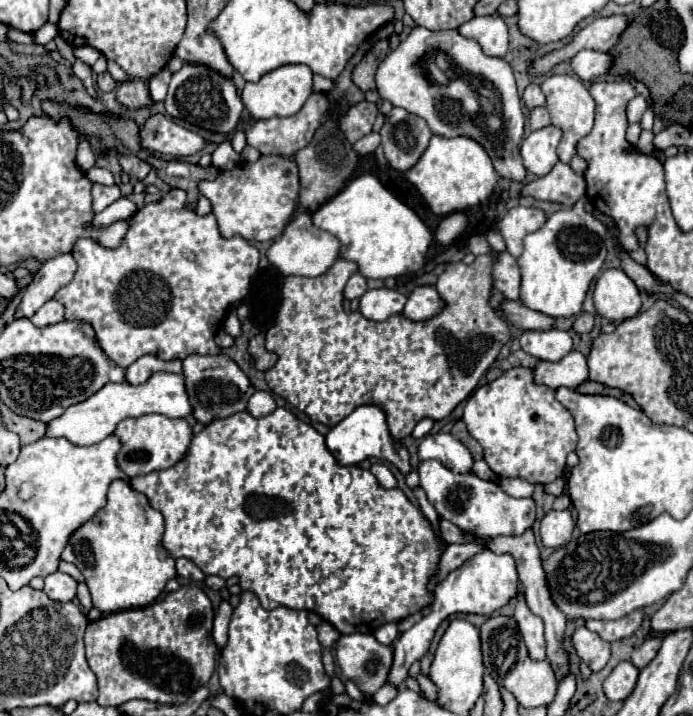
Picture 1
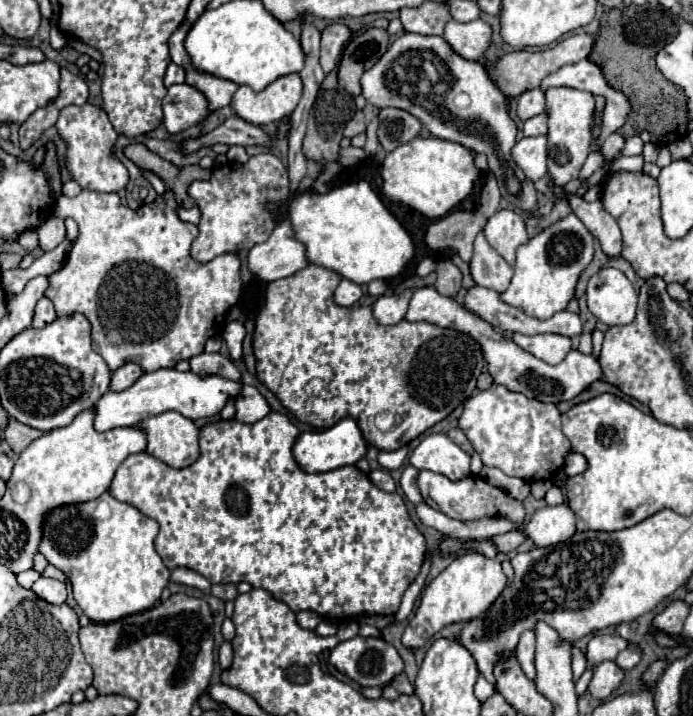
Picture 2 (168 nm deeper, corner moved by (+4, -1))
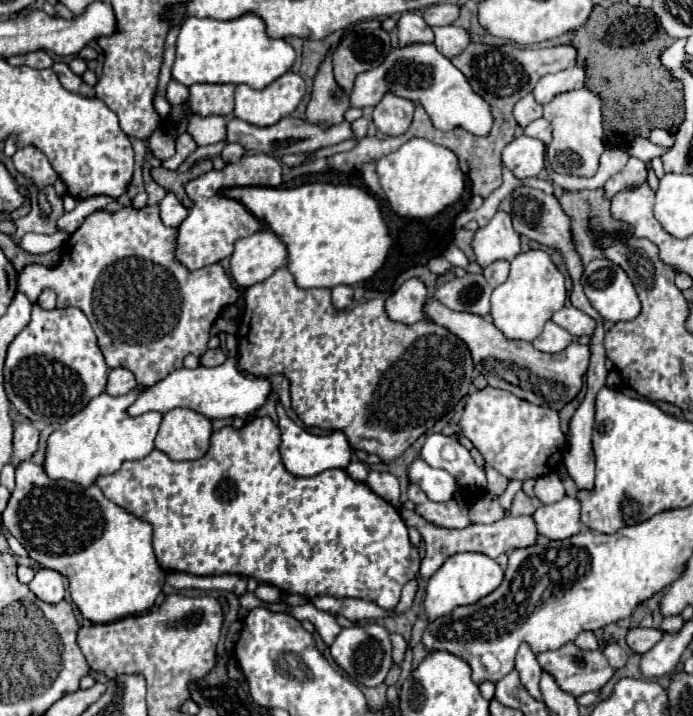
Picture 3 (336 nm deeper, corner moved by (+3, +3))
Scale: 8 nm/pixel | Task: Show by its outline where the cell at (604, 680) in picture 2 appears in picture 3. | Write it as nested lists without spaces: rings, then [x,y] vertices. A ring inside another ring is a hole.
[[[573,643],[537,655],[539,665],[549,671],[559,687],[573,697],[587,691],[597,693],[615,673],[601,651],[581,651]]]

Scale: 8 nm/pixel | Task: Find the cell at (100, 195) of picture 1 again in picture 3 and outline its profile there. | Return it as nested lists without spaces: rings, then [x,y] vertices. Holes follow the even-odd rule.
[[[129,205],[117,213],[101,209],[87,215],[83,225],[61,245],[61,261],[55,267],[25,265],[17,277],[17,291],[25,293],[29,301],[35,303],[41,291],[53,289],[57,293],[57,307],[81,309],[93,325],[107,365],[111,369],[131,369],[139,387],[149,387],[171,371],[181,369],[185,355],[193,353],[201,357],[207,351],[211,325],[223,307],[235,303],[239,297],[221,263],[189,271],[175,259],[175,247],[177,227],[163,225],[157,205],[145,205],[143,209]]]

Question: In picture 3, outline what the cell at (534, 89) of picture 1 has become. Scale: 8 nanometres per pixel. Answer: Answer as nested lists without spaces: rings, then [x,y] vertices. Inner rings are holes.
[[[529,93],[529,95],[525,95],[523,99],[517,101],[517,105],[513,109],[513,115],[515,115],[515,121],[521,127],[525,127],[525,125],[529,125],[531,121],[535,121],[535,119],[539,119],[543,115],[543,107],[535,101],[533,93]]]

